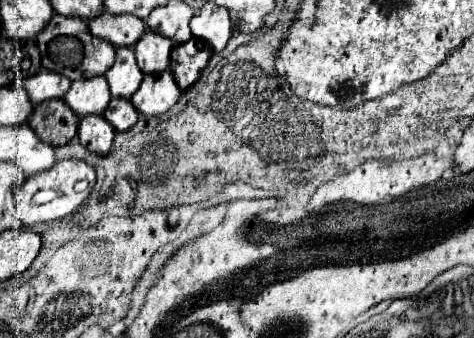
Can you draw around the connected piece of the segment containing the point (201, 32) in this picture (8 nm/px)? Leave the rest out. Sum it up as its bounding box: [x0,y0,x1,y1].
[190,4,232,52]

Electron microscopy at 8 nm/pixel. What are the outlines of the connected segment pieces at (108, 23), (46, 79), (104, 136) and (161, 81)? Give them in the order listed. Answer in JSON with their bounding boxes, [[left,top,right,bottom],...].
[[88,12,146,48],[24,70,70,106],[78,116,116,156],[132,70,180,118]]

